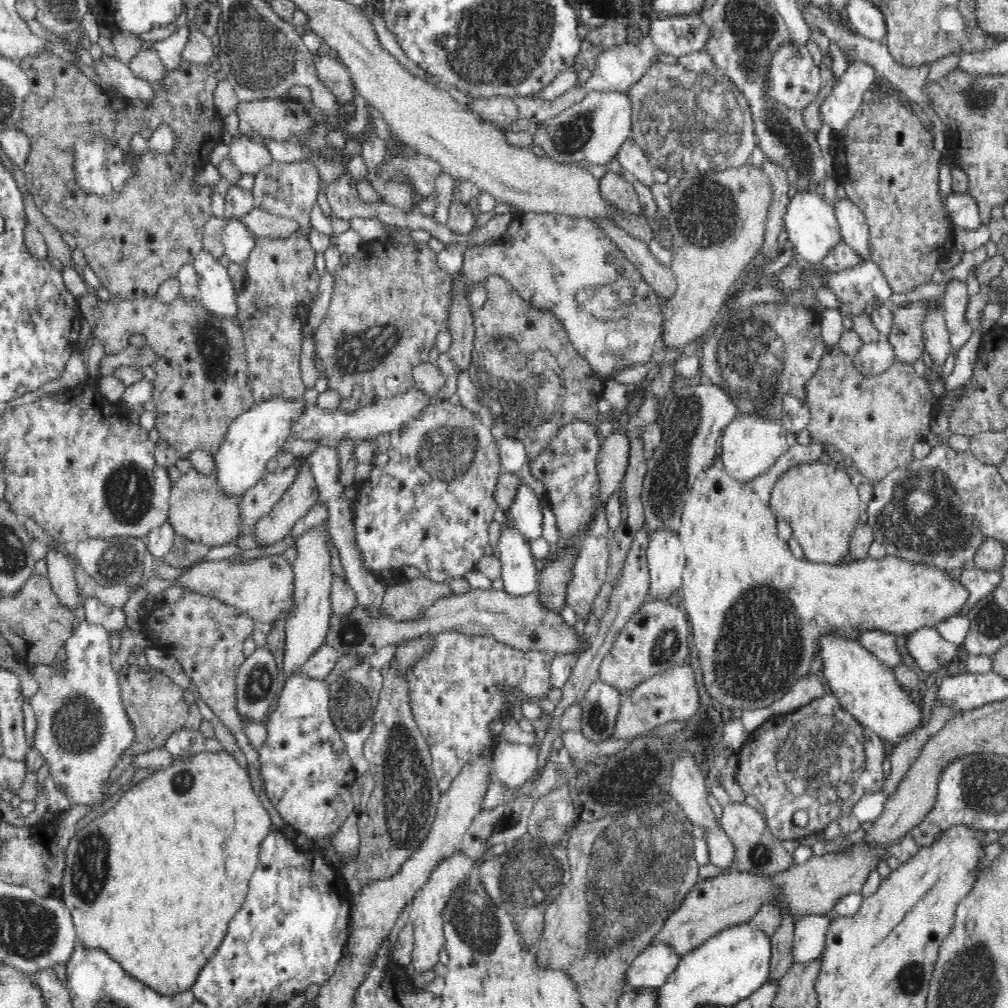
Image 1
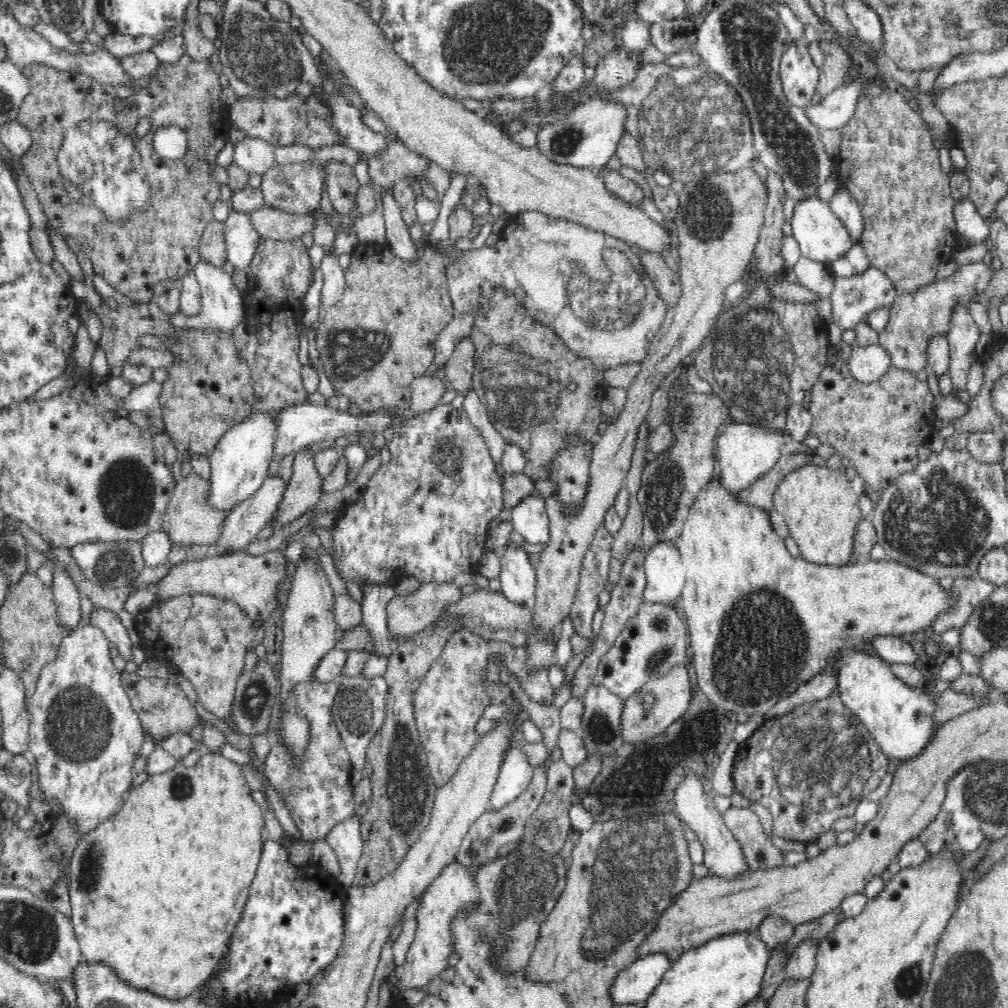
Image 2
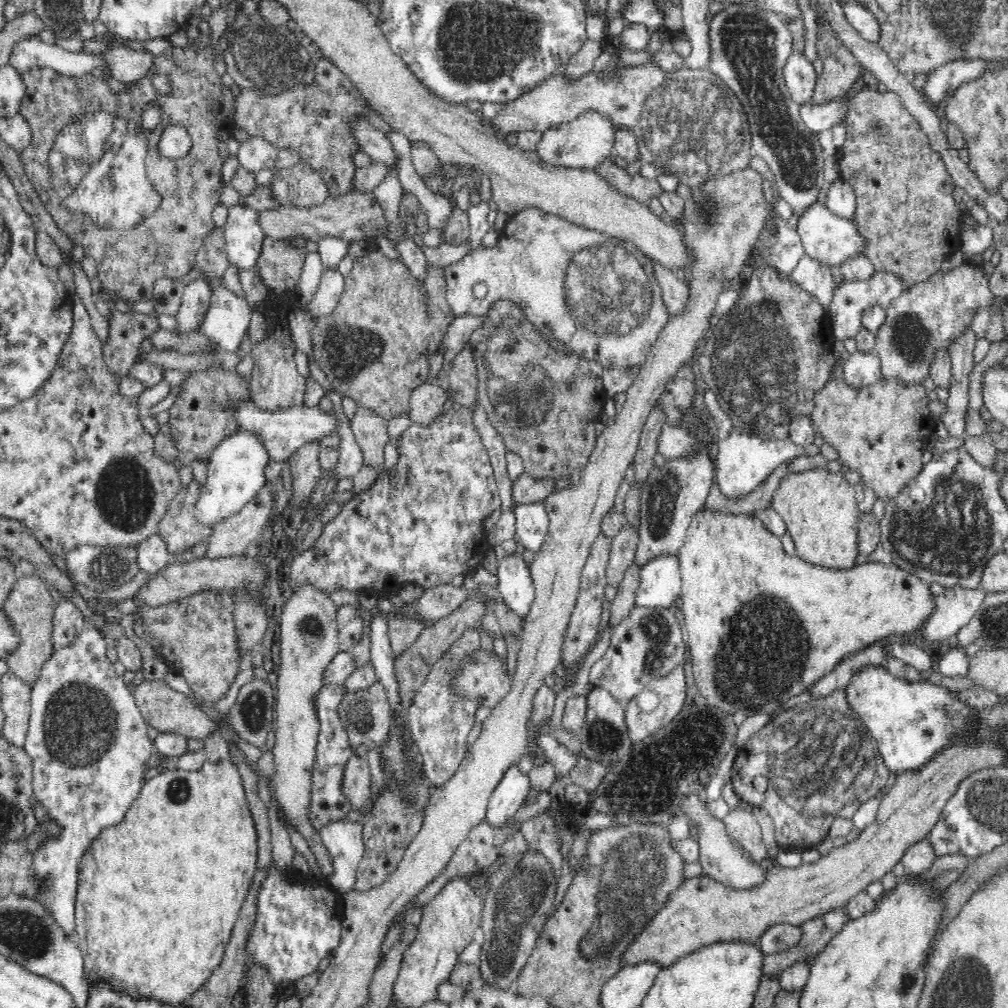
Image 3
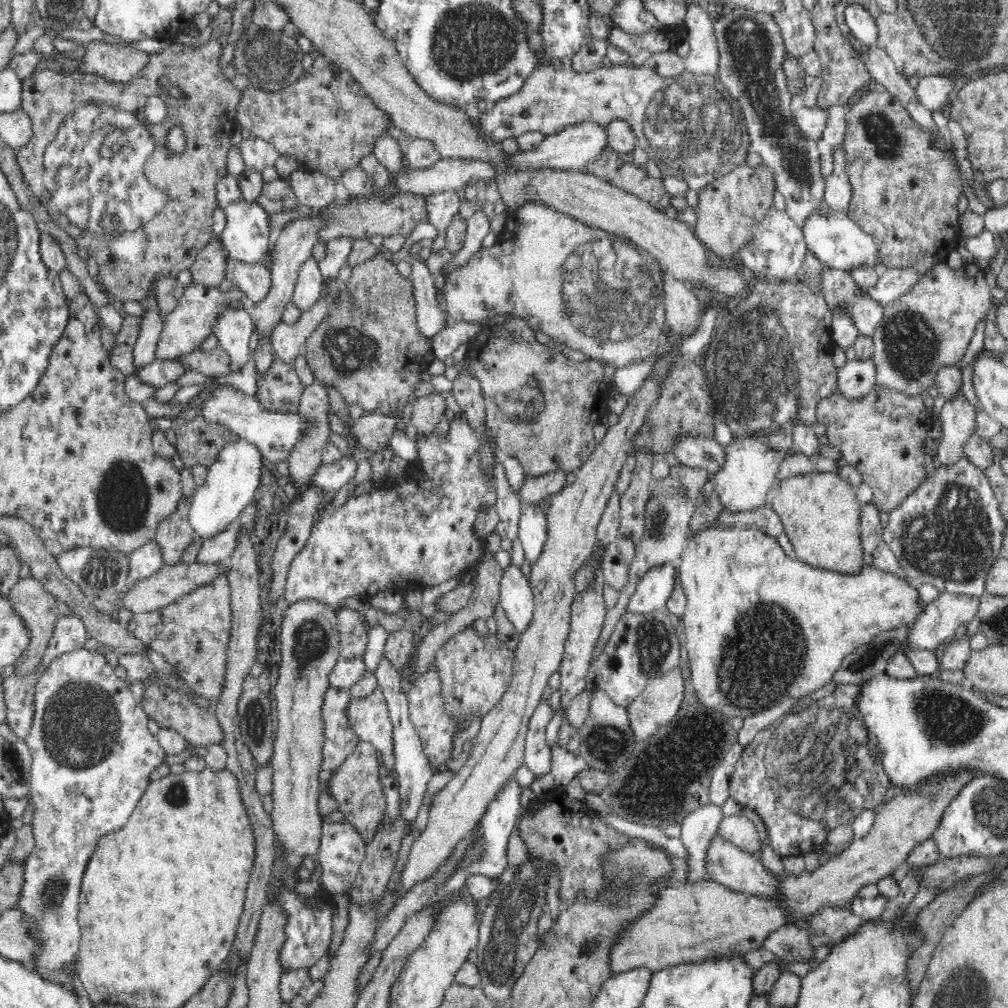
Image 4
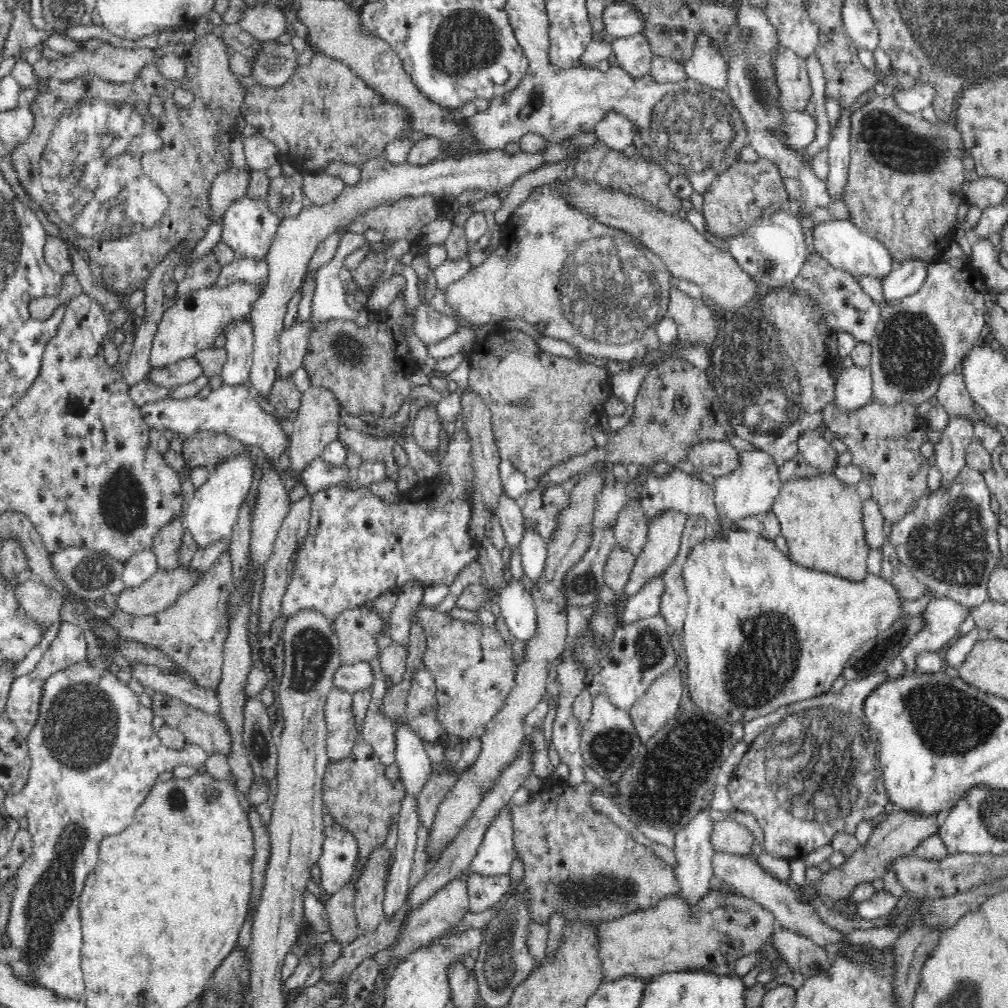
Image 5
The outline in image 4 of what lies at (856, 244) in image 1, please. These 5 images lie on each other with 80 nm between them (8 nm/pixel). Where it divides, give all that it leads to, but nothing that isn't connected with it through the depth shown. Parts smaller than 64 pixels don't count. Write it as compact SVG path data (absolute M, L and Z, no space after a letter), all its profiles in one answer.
M843 143L838 144L832 151L834 170L825 178L825 193L823 199L832 213L847 216L852 202L852 185L845 169L845 152Z

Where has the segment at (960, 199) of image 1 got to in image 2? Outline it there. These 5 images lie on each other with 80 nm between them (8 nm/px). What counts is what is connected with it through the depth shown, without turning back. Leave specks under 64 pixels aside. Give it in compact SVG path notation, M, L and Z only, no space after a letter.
M970 197L953 202L953 219L958 234L972 239L972 245L988 240L989 227Z

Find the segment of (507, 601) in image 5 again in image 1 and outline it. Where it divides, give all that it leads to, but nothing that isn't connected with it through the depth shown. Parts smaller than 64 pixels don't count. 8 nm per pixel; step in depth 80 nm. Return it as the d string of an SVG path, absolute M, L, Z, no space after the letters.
M510 509L505 512L508 524L501 527L498 542L504 590L512 595L527 595L538 590L539 575L534 566L534 554L530 540L516 527Z

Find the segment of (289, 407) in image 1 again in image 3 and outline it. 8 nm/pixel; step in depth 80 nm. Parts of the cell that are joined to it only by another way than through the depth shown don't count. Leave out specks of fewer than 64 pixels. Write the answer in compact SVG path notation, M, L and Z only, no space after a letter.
M240 427L223 438L208 458L207 482L202 485L196 502L196 519L215 526L218 521L240 510L250 502L266 482L266 466L271 461L270 453L260 433Z

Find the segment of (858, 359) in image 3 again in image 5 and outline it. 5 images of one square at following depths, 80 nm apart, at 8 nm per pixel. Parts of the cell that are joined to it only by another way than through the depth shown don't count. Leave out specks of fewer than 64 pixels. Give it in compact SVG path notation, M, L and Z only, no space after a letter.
M844 366L835 381L835 401L843 410L856 410L873 397L871 366Z

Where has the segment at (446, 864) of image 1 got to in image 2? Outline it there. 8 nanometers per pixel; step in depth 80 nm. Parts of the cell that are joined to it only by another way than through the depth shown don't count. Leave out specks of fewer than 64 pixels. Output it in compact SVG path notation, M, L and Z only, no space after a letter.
M458 860L449 862L419 895L416 908L416 930L413 942L406 954L406 961L396 966L388 982L397 986L400 992L428 986L434 978L443 976L448 967L448 958L453 954L449 937L449 920L460 909L470 909L470 913L480 906L480 897L468 867Z

